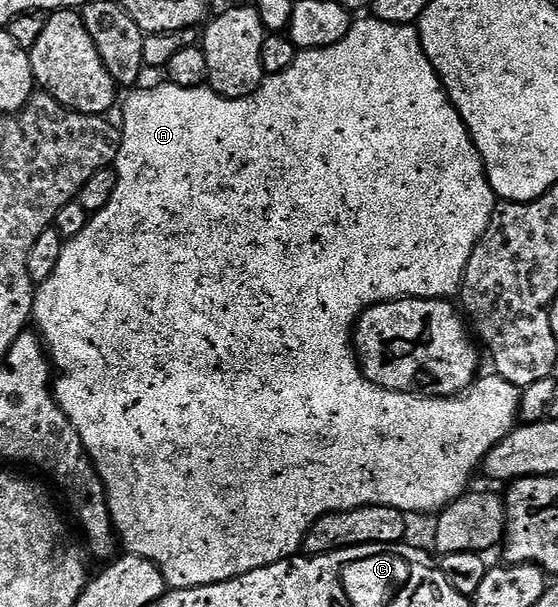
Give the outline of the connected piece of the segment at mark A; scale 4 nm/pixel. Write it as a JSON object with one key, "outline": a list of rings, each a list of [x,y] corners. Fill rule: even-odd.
{"outline":[[[376,17],[368,18],[358,18],[347,33],[347,37],[343,37],[343,41],[327,49],[298,50],[291,69],[285,69],[278,75],[268,76],[254,95],[248,95],[242,99],[224,99],[208,86],[180,87],[168,81],[162,81],[158,87],[141,85],[132,93],[126,94],[129,96],[126,99],[124,96],[123,99],[125,127],[123,123],[121,148],[115,164],[117,173],[115,193],[111,201],[107,201],[105,208],[90,218],[87,229],[83,229],[79,237],[66,242],[63,257],[59,257],[59,265],[55,265],[55,273],[51,273],[51,277],[47,277],[47,281],[36,288],[33,296],[32,322],[35,327],[37,323],[36,330],[47,348],[47,354],[57,374],[53,383],[53,396],[57,398],[58,405],[75,425],[85,446],[85,452],[89,454],[89,460],[92,461],[98,477],[103,481],[107,493],[107,505],[113,518],[113,530],[117,533],[120,546],[130,555],[147,557],[147,561],[155,561],[155,565],[163,573],[166,584],[170,588],[182,591],[192,587],[215,585],[251,573],[255,569],[275,565],[284,559],[292,559],[302,550],[305,534],[311,529],[311,525],[315,525],[315,521],[319,521],[319,517],[327,513],[371,505],[387,505],[406,513],[440,512],[466,494],[473,470],[476,467],[478,470],[484,464],[487,453],[491,453],[491,449],[495,449],[495,445],[499,445],[499,441],[503,441],[503,437],[510,435],[514,427],[518,426],[521,414],[521,388],[511,385],[511,381],[503,381],[495,373],[489,373],[486,379],[478,378],[466,391],[462,391],[459,397],[426,397],[383,389],[367,381],[361,371],[361,366],[357,363],[357,355],[353,351],[353,328],[357,326],[357,319],[368,307],[374,307],[377,303],[389,303],[392,299],[452,300],[460,292],[461,279],[465,276],[467,261],[471,261],[471,253],[475,245],[479,245],[493,216],[493,208],[499,202],[497,196],[493,194],[485,172],[485,163],[481,160],[481,154],[477,146],[473,144],[472,137],[469,136],[463,117],[459,117],[427,53],[423,53],[420,30],[407,23],[388,23]]]}

